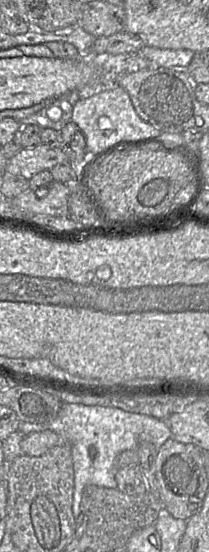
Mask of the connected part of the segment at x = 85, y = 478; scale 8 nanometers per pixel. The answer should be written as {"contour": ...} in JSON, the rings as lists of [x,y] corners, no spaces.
{"contour":[[[64,402],[54,419],[37,424],[20,422],[18,430],[24,435],[51,430],[60,436],[62,444],[70,445],[74,469],[73,515],[75,519],[80,514],[82,492],[87,485],[117,488],[115,459],[120,453],[126,450],[137,450],[140,442],[151,442],[159,449],[172,437],[168,423],[155,417],[130,413],[114,407]]]}

